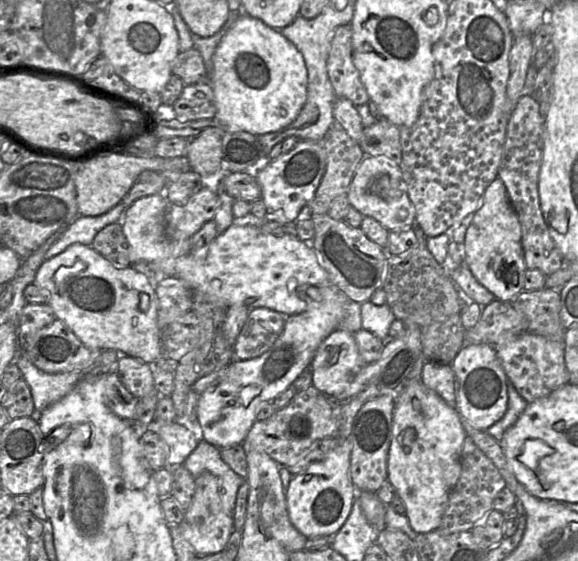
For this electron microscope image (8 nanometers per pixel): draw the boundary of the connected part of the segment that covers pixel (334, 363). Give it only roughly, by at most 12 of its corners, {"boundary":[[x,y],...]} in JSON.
{"boundary":[[334,330],[310,364],[313,386],[346,402],[365,364],[354,333]]}

